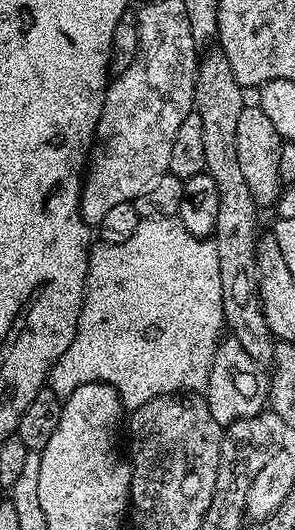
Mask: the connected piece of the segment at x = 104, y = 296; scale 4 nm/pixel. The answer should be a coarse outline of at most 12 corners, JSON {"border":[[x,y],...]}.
{"border":[[144,217],[95,243],[61,399],[124,410],[207,388],[214,240]]}

